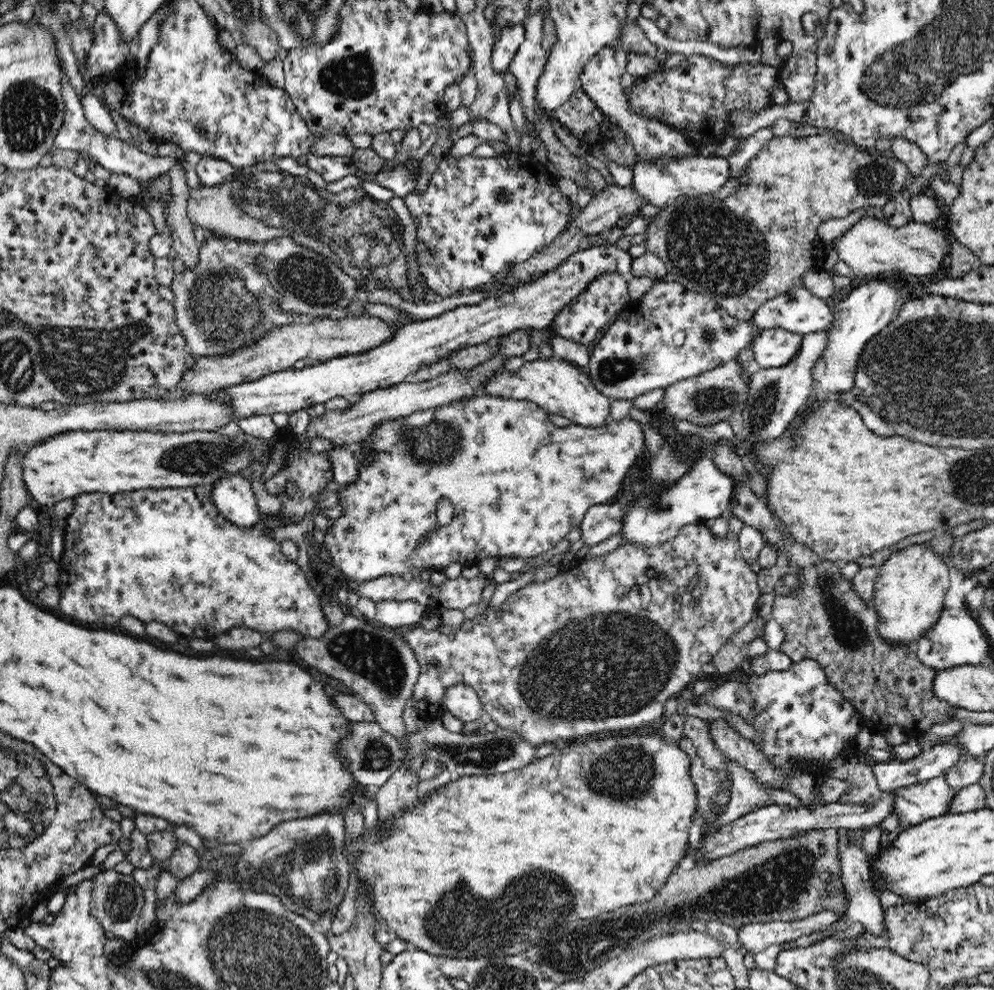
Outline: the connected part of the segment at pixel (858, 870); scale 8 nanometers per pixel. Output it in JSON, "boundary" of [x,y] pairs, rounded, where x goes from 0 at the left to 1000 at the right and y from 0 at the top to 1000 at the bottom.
{"boundary":[[[843,836],[843,865],[846,872],[846,892],[852,901],[853,917],[851,921],[841,930],[837,935],[831,939],[825,939],[825,941],[817,941],[811,945],[805,945],[801,949],[795,949],[788,952],[792,959],[799,957],[813,957],[821,951],[827,949],[829,946],[839,944],[842,939],[851,939],[859,931],[866,931],[871,940],[879,944],[888,944],[890,942],[890,935],[887,933],[889,925],[889,918],[885,914],[885,906],[878,894],[876,886],[876,877],[874,874],[874,868],[871,862],[867,860],[866,855],[855,847],[856,840],[853,837]]]}

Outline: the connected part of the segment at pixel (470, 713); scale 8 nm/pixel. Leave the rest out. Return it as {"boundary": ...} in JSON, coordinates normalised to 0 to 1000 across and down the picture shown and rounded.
{"boundary":[[[469,691],[449,696],[449,700],[446,701],[446,714],[467,730],[489,724],[481,701]]]}

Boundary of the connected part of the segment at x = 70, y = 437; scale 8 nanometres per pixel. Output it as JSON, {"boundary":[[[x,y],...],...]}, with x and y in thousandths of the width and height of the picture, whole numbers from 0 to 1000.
{"boundary":[[[119,433],[104,435],[68,435],[28,455],[20,465],[23,482],[35,511],[52,511],[60,505],[75,503],[82,498],[104,497],[117,499],[127,496],[149,496],[151,493],[199,493],[212,494],[229,481],[229,477],[241,477],[258,461],[270,459],[272,446],[258,444],[254,440],[237,440],[235,446],[217,435],[163,436],[155,433]]]}

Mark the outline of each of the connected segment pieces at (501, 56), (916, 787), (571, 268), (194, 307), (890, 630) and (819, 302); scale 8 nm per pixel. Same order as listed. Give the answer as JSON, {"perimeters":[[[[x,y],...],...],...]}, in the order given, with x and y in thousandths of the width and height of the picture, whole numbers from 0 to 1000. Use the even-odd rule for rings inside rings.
{"perimeters":[[[[525,24],[503,27],[502,35],[494,51],[495,67],[503,76],[509,74],[513,62],[528,39],[528,27]]],[[[946,784],[908,794],[893,801],[898,801],[898,821],[903,824],[905,832],[902,838],[907,839],[923,834],[930,828],[943,827],[945,824],[956,822],[963,798],[952,790],[951,785]]],[[[605,247],[581,254],[564,266],[559,273],[551,275],[545,281],[521,289],[521,293],[502,300],[491,300],[481,307],[464,308],[437,321],[408,326],[396,337],[396,342],[366,359],[344,360],[326,367],[312,368],[305,373],[280,375],[254,387],[243,387],[207,401],[211,404],[223,404],[224,401],[231,403],[237,409],[237,421],[241,422],[254,418],[292,418],[316,408],[326,408],[337,400],[352,404],[382,391],[395,391],[406,384],[412,384],[425,370],[455,360],[469,349],[499,343],[513,334],[538,332],[544,334],[549,341],[553,339],[551,331],[554,331],[561,317],[569,309],[579,306],[586,295],[590,295],[602,282],[609,278],[635,280],[637,261],[632,254],[624,253],[619,247]]],[[[210,236],[201,248],[199,271],[177,275],[171,287],[175,296],[172,308],[179,315],[179,331],[185,336],[191,358],[219,361],[252,349],[278,329],[311,322],[300,317],[285,317],[281,313],[279,297],[273,291],[270,279],[262,276],[257,267],[257,259],[262,255],[262,245],[239,244]]],[[[934,547],[911,552],[897,559],[884,572],[876,608],[883,620],[884,644],[900,653],[926,648],[926,644],[930,644],[946,625],[950,600],[955,592],[954,571]]],[[[805,290],[791,294],[789,298],[783,298],[775,302],[761,317],[757,318],[758,327],[767,333],[787,331],[799,337],[813,337],[824,333],[835,333],[838,326],[838,314],[829,302],[819,299],[813,292]]]]}

